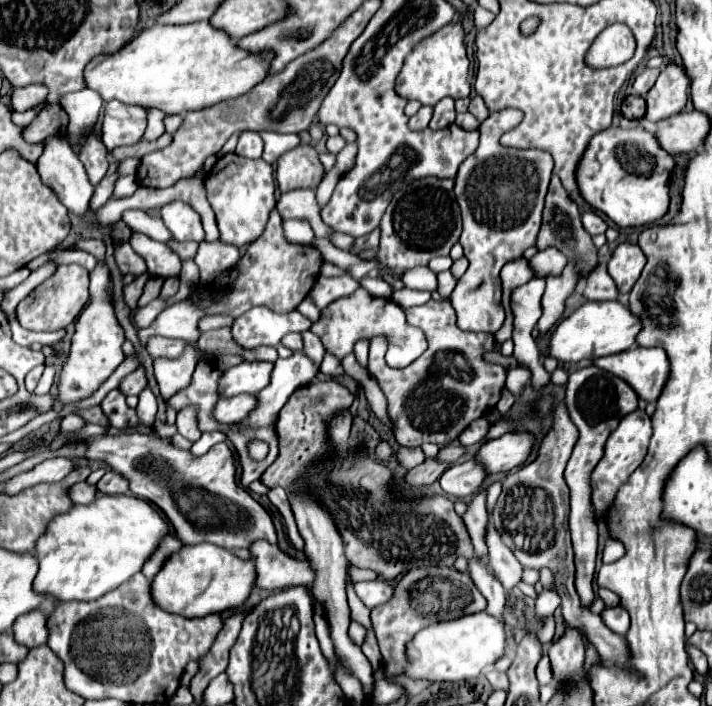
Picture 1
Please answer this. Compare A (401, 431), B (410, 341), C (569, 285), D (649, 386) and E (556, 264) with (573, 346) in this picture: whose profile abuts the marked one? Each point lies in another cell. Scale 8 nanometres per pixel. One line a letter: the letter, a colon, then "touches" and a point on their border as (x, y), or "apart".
A: apart
B: apart
C: touches (556, 323)
D: touches (615, 353)
E: apart

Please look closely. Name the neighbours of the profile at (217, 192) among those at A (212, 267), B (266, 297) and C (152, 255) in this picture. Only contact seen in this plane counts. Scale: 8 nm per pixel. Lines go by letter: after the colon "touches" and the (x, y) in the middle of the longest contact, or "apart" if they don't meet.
A: touches (228, 243)
B: touches (264, 228)
C: apart

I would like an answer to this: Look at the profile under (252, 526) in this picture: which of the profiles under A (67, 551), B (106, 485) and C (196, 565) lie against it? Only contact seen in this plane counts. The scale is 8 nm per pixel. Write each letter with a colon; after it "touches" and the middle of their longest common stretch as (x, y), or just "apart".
A: touches (150, 502)
B: touches (122, 477)
C: touches (210, 543)

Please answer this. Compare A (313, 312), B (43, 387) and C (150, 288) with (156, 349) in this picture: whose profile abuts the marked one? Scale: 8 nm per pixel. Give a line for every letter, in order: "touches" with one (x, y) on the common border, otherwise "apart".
A: apart
B: apart
C: apart

